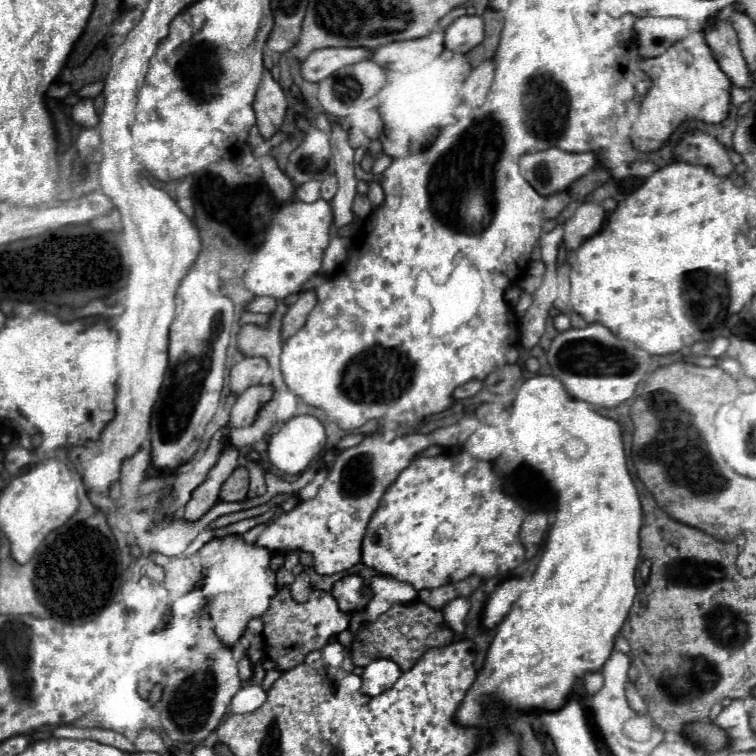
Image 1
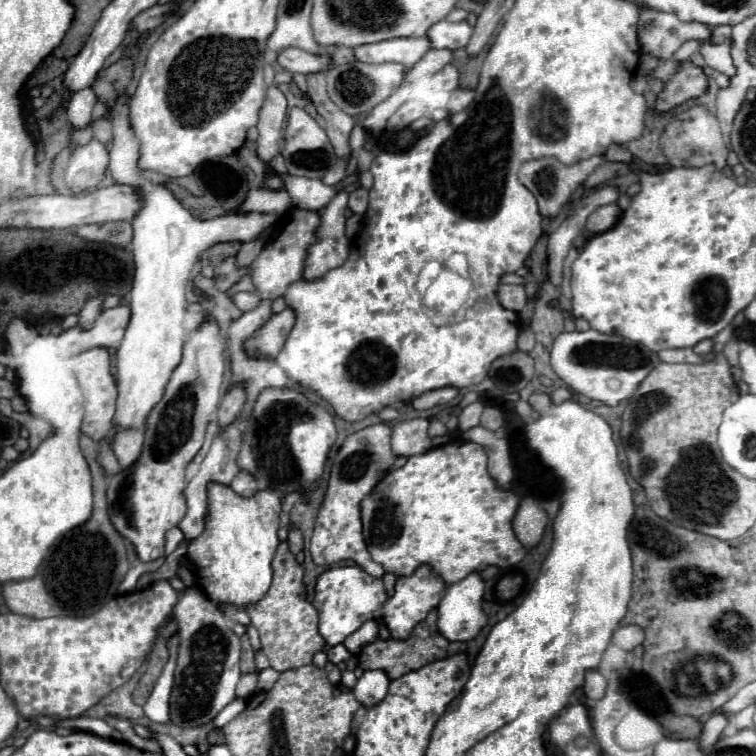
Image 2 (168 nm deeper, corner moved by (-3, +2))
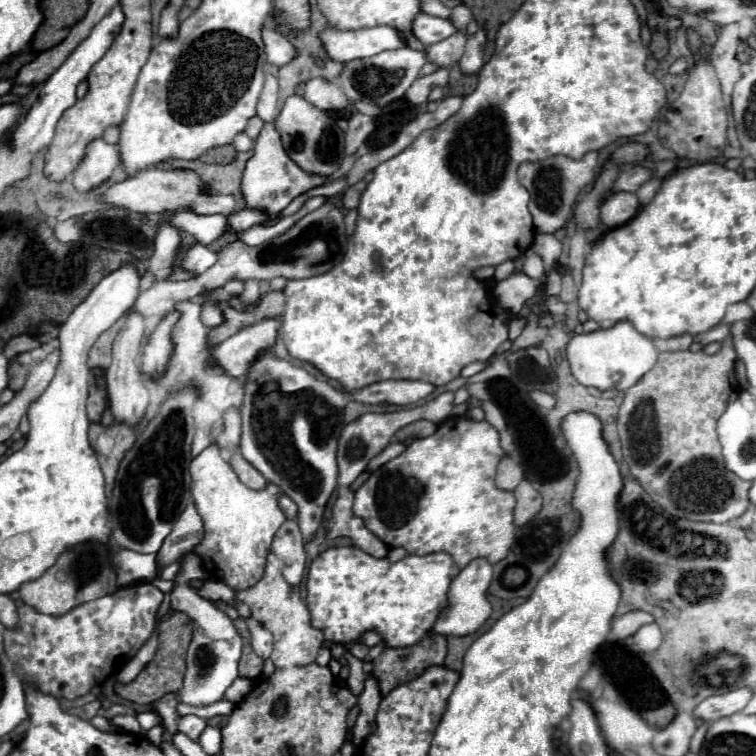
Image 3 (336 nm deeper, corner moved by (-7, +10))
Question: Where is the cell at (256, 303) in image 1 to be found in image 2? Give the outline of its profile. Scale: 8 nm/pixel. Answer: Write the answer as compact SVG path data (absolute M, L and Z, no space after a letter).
M239 292L239 294L235 294L233 296L233 302L235 302L235 306L239 308L239 310L253 310L255 306L259 306L259 302L261 302L261 298L257 296L257 294L249 294L249 292Z

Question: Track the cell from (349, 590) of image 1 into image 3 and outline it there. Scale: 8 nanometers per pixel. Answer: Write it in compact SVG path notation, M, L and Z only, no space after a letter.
M357 546L329 548L309 566L307 608L311 626L323 632L327 642L349 644L367 630L375 630L389 648L413 646L433 628L439 610L447 606L451 578L459 574L447 552L415 556L407 554L399 562L375 558Z

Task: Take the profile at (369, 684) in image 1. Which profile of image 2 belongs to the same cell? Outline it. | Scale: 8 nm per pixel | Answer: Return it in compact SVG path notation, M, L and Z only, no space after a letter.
M367 670L353 688L353 694L361 704L373 706L385 698L389 684L391 680L385 670Z

